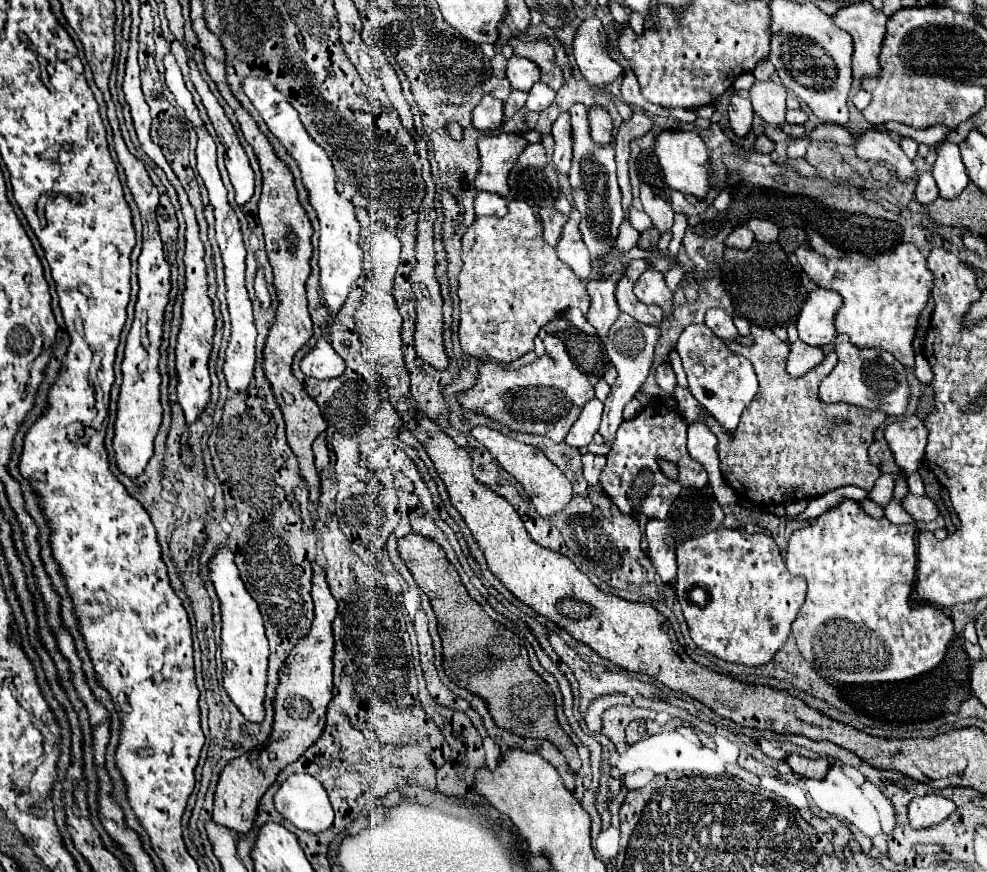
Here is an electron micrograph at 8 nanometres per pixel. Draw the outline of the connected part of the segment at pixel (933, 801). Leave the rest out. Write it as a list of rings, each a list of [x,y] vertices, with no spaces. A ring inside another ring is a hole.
[[[923,795],[915,797],[909,803],[909,821],[913,829],[933,827],[947,819],[955,811],[955,803],[951,799],[945,799],[941,795]]]

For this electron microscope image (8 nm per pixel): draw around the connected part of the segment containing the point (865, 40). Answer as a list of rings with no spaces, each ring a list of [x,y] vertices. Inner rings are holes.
[[[861,3],[839,9],[833,15],[833,23],[853,37],[853,77],[875,75],[887,17],[871,3]]]

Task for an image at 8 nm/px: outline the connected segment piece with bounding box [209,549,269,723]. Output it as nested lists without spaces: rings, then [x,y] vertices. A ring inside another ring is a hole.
[[[221,549],[209,567],[211,567],[211,581],[221,601],[221,615],[223,615],[223,631],[221,631],[221,639],[223,639],[221,657],[225,661],[223,687],[247,721],[263,723],[269,645],[267,645],[259,607],[253,601],[253,597],[247,593],[229,549]]]

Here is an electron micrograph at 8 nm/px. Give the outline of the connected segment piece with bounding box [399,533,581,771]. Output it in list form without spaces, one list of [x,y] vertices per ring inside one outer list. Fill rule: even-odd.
[[[411,533],[399,541],[399,553],[407,563],[417,585],[425,591],[439,621],[443,639],[443,669],[447,677],[487,701],[489,713],[499,727],[505,727],[521,737],[547,739],[555,743],[569,759],[573,771],[581,769],[581,759],[571,737],[561,729],[555,715],[555,697],[549,685],[531,669],[525,645],[513,641],[513,633],[495,623],[483,607],[473,601],[463,587],[459,573],[445,557],[439,543],[419,533]]]

